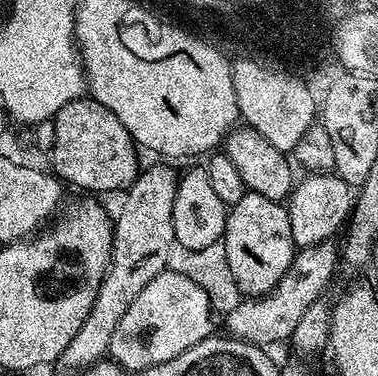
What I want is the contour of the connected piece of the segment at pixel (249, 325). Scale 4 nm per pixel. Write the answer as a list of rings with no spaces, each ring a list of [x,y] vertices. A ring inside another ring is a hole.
[[[334,242],[319,243],[316,247],[300,247],[295,252],[291,268],[281,277],[269,294],[244,298],[227,315],[225,323],[232,338],[241,339],[255,346],[270,347],[279,341],[290,340],[293,329],[301,322],[305,309],[313,301],[324,298],[327,285],[341,267],[341,251]]]

